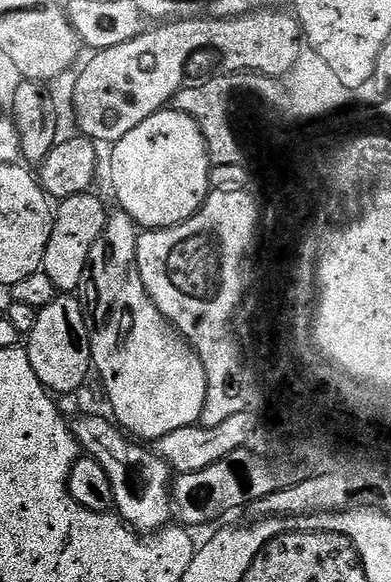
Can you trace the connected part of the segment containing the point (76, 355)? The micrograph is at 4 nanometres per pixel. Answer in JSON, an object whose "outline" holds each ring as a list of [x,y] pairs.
{"outline":[[[59,294],[48,306],[37,309],[36,322],[24,340],[32,370],[36,370],[36,378],[51,394],[77,393],[92,376],[90,325],[86,323],[83,305],[74,299],[73,295]]]}

